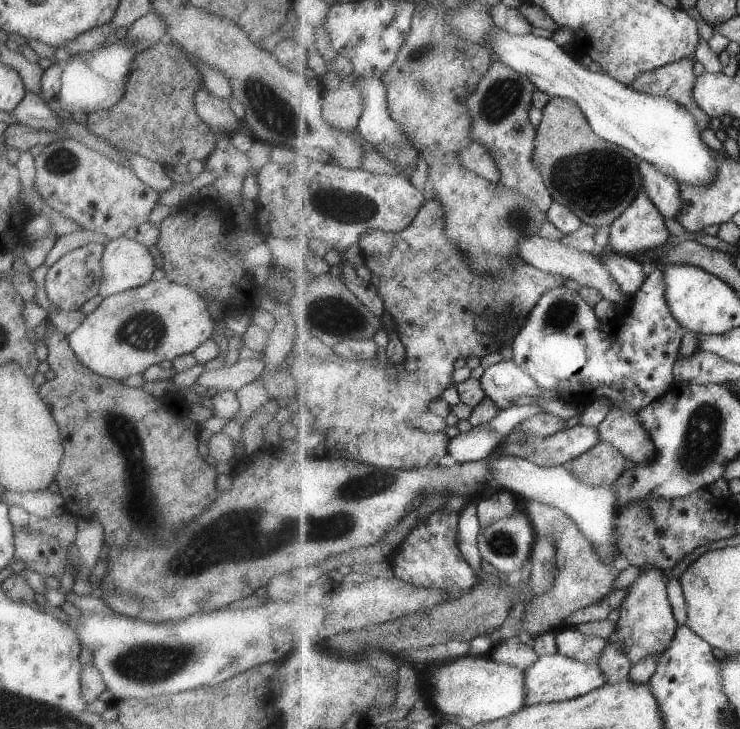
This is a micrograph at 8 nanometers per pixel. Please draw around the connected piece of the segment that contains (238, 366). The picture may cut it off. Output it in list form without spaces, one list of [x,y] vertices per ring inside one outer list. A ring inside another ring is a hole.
[[[264,358],[238,360],[231,366],[220,369],[203,369],[197,377],[197,384],[209,393],[220,390],[235,392],[241,385],[251,382],[260,376],[264,368]]]

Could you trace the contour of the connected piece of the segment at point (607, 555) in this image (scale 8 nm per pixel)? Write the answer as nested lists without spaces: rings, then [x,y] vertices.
[[[496,450],[490,454],[489,458],[491,458],[493,480],[499,482],[504,489],[516,493],[520,501],[536,500],[563,510],[565,514],[577,521],[581,532],[596,546],[605,562],[614,561],[621,553],[617,548],[617,541],[614,540],[615,524],[619,516],[614,486],[587,486],[563,465],[542,467],[525,457],[498,455]]]

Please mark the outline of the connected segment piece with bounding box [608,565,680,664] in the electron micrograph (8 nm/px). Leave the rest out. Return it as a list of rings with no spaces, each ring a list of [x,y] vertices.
[[[648,565],[643,567],[642,571],[643,574],[629,588],[629,593],[619,608],[620,617],[616,624],[617,628],[608,638],[608,641],[624,651],[632,664],[637,664],[654,654],[664,653],[676,638],[676,632],[680,626],[669,604],[667,582],[665,582],[666,572]]]

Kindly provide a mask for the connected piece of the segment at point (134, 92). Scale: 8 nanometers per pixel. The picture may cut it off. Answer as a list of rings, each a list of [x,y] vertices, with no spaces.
[[[154,42],[142,52],[135,53],[121,100],[104,112],[89,113],[86,127],[91,134],[102,137],[113,148],[137,153],[170,169],[176,165],[185,165],[191,159],[203,161],[214,149],[216,138],[211,134],[211,129],[196,115],[194,109],[193,97],[201,86],[203,84],[200,72],[191,68],[189,56],[182,53],[176,43]]]

